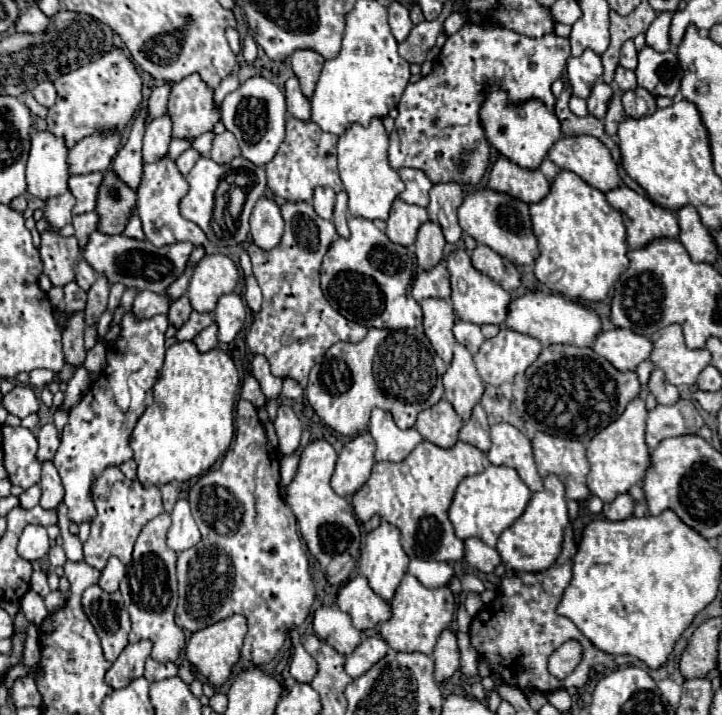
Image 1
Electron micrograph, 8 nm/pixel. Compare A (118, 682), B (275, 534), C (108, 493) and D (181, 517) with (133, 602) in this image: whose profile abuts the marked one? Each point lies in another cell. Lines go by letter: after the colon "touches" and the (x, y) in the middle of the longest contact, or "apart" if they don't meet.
A: touches (146, 640)
B: touches (178, 594)
C: touches (139, 534)
D: touches (166, 536)

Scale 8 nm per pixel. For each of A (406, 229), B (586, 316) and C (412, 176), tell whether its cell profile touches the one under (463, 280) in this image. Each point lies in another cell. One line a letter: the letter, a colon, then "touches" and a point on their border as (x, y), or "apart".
A: apart
B: touches (506, 309)
C: apart

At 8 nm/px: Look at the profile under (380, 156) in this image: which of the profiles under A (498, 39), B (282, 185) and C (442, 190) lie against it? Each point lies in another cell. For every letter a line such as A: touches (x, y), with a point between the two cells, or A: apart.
A: touches (387, 154)
B: touches (337, 164)
C: apart

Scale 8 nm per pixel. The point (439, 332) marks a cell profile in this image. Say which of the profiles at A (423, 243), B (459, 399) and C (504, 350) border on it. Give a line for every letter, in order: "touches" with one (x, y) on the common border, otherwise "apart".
A: apart
B: touches (452, 353)
C: apart

